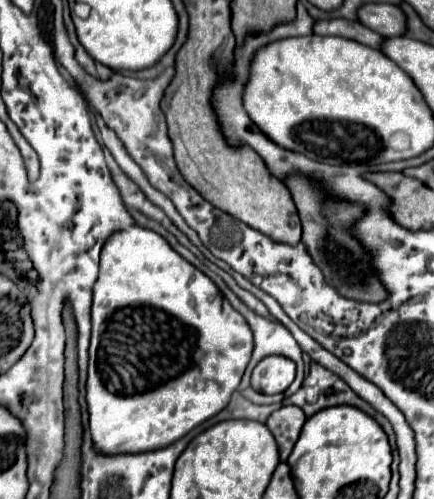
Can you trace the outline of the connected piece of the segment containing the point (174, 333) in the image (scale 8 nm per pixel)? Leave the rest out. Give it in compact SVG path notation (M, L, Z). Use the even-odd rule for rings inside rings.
M131 225L109 235L101 249L99 279L93 287L93 293L95 309L91 309L91 319L95 311L95 321L89 349L87 411L95 451L101 451L103 455L127 455L165 449L203 421L217 415L229 403L231 393L241 383L243 371L251 359L251 329L221 295L215 283L179 253L175 253L159 233L141 225ZM123 307L149 307L159 311L159 341L151 345L133 345L129 349L129 357L113 357L111 353L103 353L101 335L107 329L107 319Z

